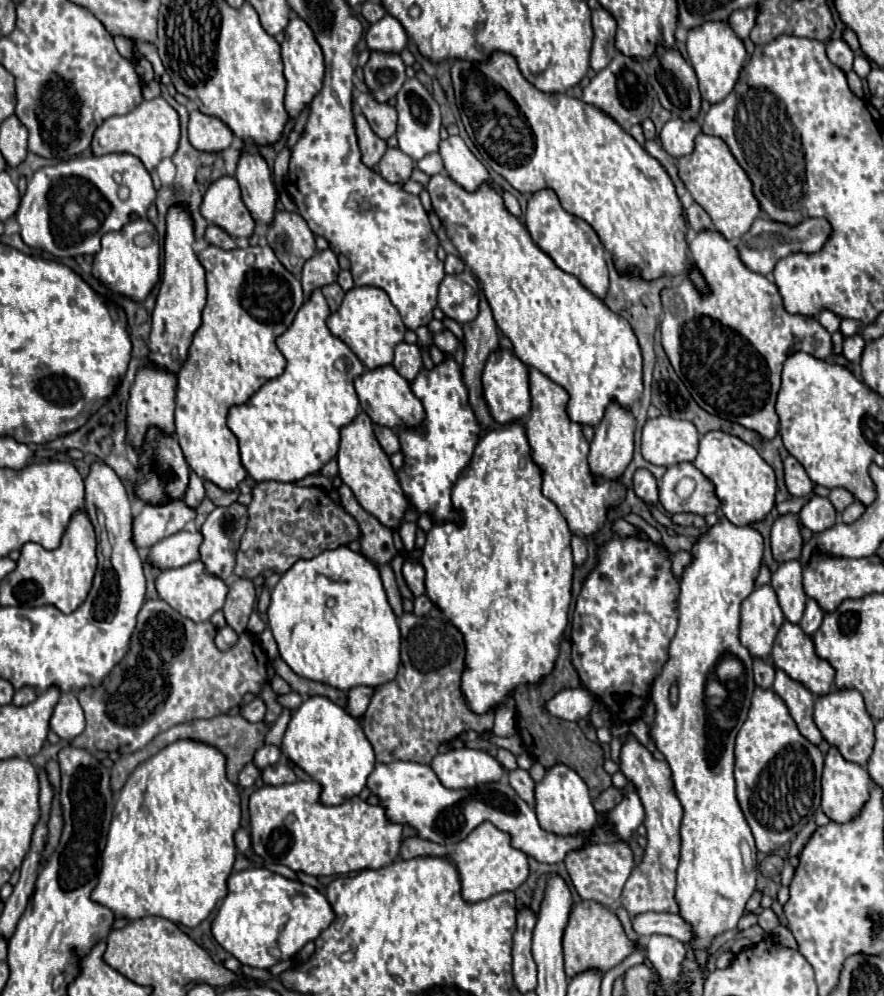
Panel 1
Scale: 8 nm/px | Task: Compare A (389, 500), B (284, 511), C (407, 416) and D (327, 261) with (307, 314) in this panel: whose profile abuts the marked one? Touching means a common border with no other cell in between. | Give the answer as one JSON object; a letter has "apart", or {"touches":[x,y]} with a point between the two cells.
{"A":{"touches":[339,432]},"B":{"touches":[275,481]},"C":{"touches":[356,391]},"D":{"touches":[312,291]}}

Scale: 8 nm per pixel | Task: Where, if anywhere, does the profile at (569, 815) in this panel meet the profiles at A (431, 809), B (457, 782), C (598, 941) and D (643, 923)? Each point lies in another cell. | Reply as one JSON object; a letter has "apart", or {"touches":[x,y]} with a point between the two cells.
{"A":{"touches":[562,834]},"B":"apart","C":"apart","D":"apart"}

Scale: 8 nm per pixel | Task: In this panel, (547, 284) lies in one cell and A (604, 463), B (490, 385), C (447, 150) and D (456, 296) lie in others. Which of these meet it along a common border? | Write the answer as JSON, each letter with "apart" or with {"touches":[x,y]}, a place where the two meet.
{"A":{"touches":[607,406]},"B":{"touches":[519,358]},"C":{"touches":[463,186]},"D":{"touches":[476,279]}}

